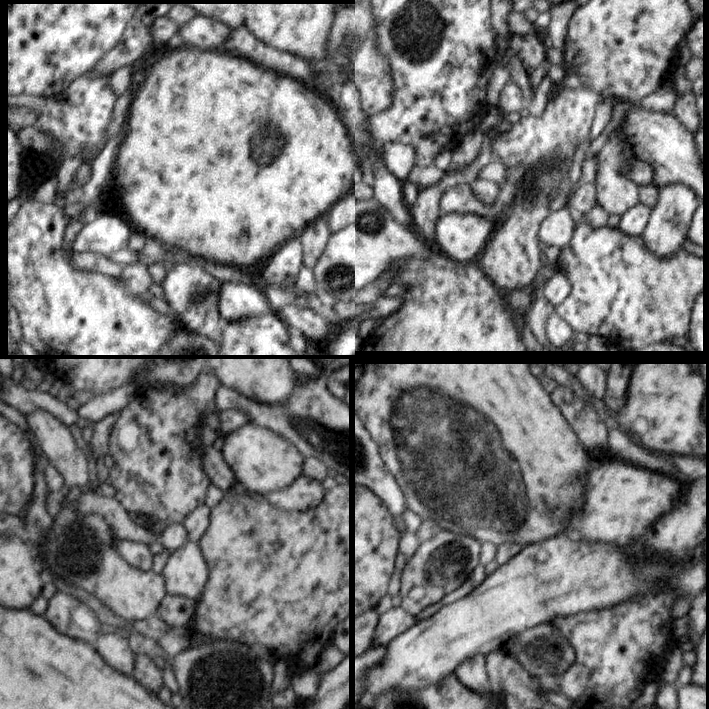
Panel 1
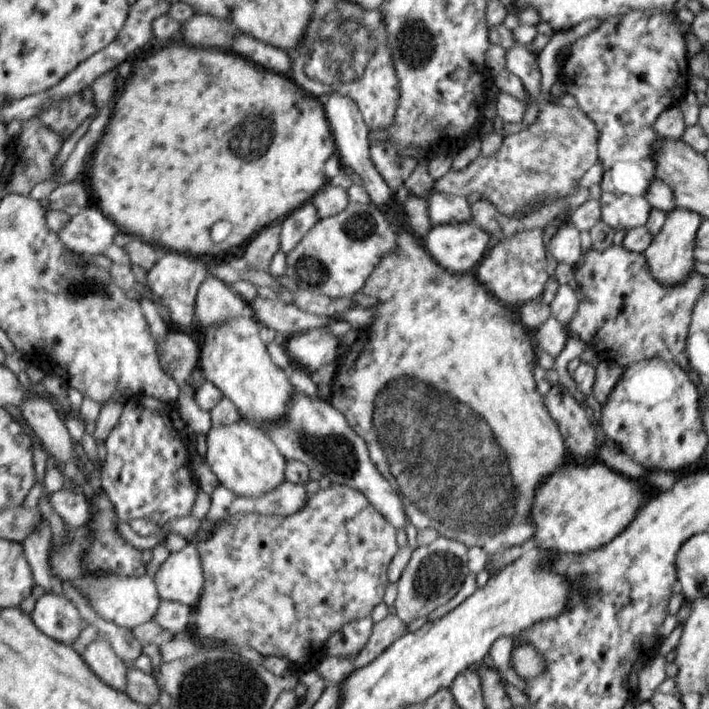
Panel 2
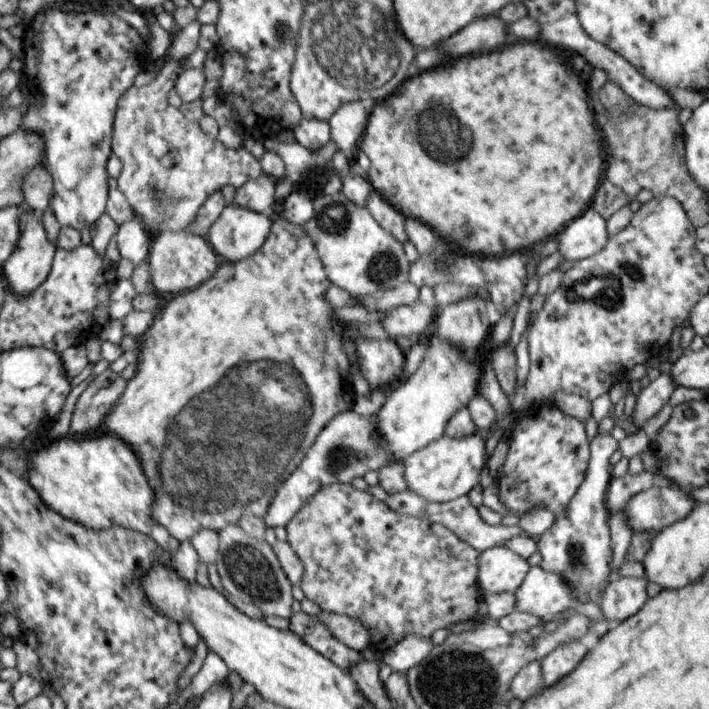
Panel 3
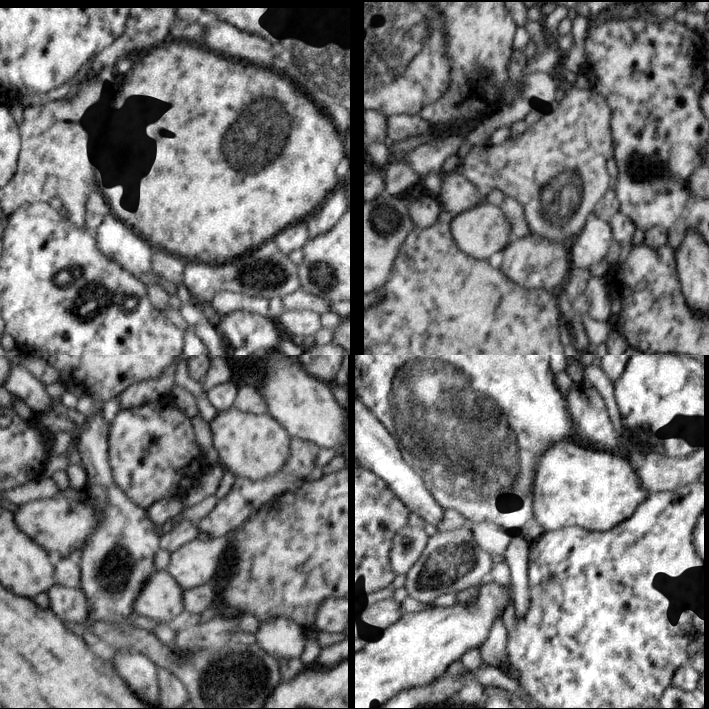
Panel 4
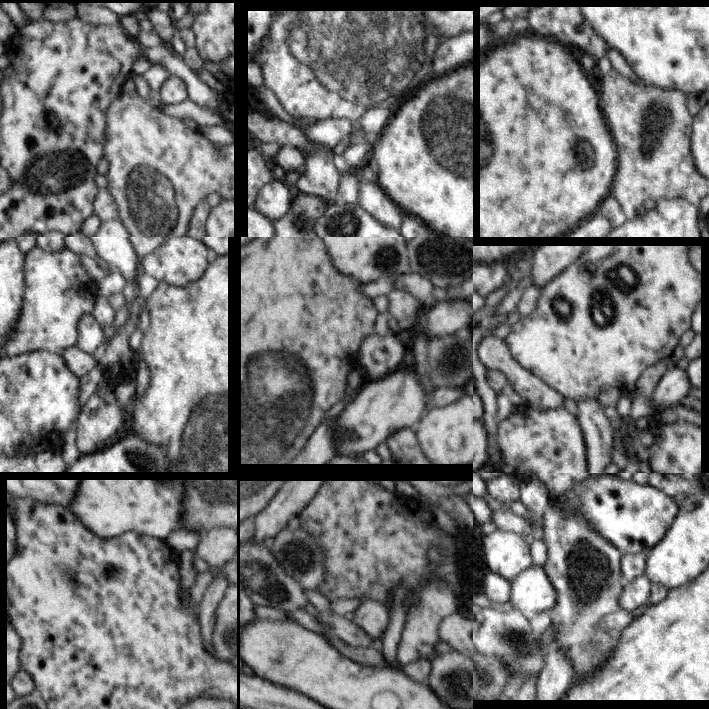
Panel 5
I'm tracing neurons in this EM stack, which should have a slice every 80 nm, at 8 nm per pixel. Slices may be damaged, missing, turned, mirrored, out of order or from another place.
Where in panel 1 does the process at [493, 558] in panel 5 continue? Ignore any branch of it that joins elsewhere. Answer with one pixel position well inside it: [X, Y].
[184, 575]

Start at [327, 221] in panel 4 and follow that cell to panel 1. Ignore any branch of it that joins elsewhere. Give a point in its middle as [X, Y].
[313, 239]

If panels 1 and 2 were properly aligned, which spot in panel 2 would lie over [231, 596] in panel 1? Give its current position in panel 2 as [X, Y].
[224, 605]

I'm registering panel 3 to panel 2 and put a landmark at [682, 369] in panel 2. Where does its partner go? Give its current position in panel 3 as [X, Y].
[0, 353]

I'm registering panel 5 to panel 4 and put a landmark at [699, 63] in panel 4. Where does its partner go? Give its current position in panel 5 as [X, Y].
[16, 64]

